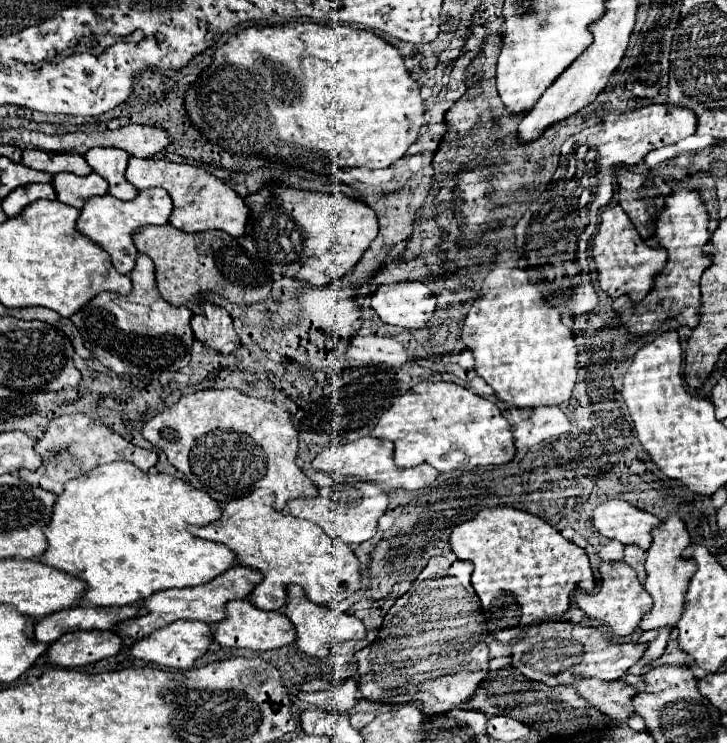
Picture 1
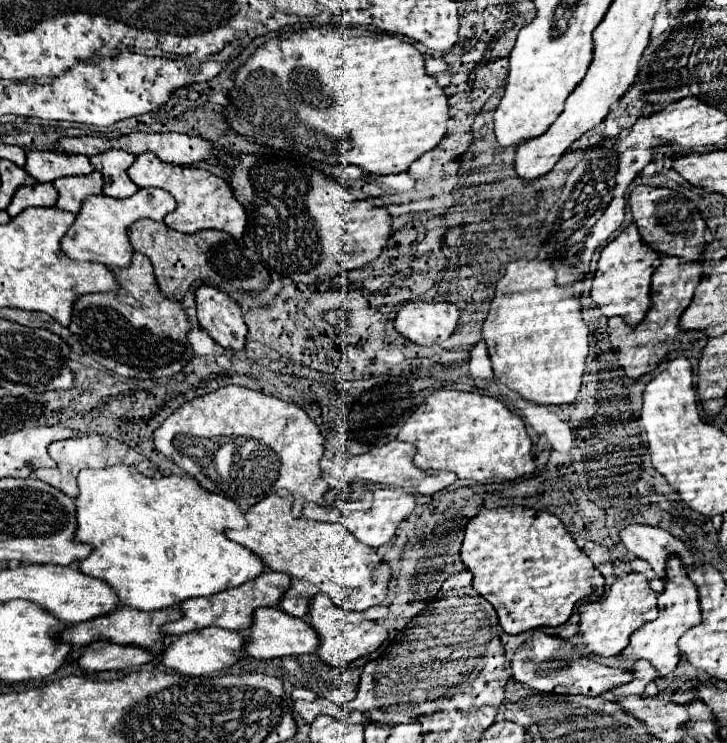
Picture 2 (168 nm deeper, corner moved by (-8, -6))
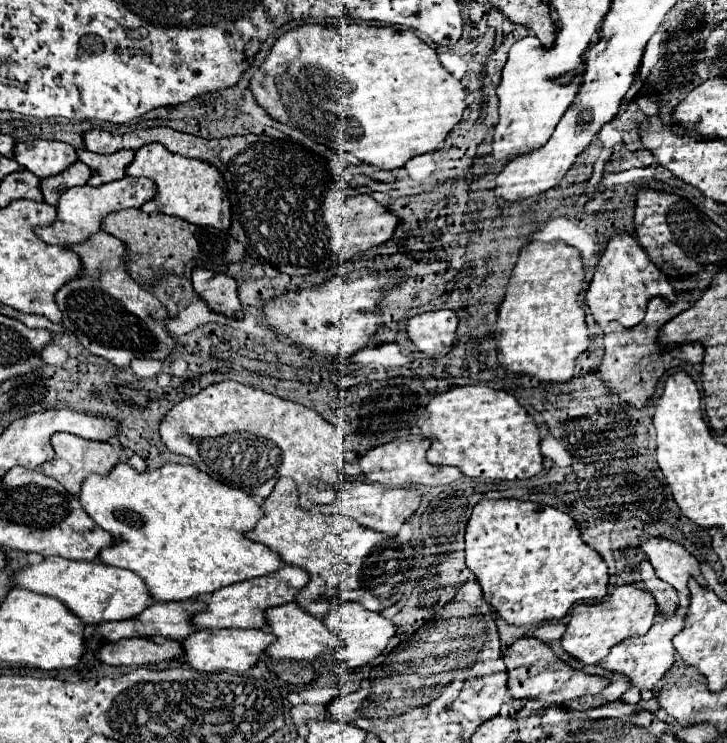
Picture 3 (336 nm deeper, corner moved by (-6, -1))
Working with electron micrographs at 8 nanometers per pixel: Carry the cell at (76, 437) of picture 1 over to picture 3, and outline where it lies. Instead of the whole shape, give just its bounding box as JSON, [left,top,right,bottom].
[41,434,147,496]

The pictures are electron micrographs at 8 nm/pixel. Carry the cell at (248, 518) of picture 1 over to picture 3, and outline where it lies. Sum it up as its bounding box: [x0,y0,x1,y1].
[247,478,413,614]

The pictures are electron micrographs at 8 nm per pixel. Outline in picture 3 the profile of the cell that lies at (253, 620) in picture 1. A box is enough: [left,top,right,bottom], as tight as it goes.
[265,602,341,662]

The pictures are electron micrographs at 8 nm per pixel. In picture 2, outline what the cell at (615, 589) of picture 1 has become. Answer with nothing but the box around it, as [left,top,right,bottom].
[577,573,659,657]

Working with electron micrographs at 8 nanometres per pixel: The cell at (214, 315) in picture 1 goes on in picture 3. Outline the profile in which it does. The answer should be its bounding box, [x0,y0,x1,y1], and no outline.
[193,268,241,318]

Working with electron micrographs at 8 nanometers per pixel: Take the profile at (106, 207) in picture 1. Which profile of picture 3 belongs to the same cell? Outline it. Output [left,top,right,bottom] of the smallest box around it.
[33,176,155,246]

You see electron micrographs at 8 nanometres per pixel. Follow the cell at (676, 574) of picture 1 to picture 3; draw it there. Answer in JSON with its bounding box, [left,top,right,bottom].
[599,606,687,690]

